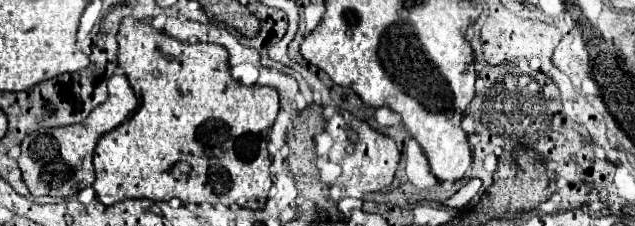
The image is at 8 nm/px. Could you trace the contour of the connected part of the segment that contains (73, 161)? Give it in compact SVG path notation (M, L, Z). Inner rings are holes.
M116 74L108 82L110 96L104 104L94 108L90 116L74 126L64 128L42 128L32 134L28 134L22 142L22 154L18 158L22 180L28 186L32 196L72 196L80 192L82 188L90 186L94 182L94 166L92 166L92 154L94 146L112 128L116 128L124 118L128 118L136 110L136 96L126 80L124 74ZM58 142L58 148L56 148Z

